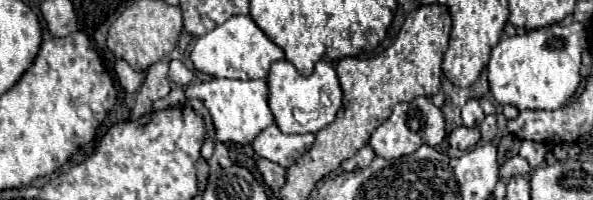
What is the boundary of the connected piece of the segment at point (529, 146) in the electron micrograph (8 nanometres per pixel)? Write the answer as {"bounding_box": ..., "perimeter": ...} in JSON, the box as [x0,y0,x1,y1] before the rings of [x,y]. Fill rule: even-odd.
{"bounding_box":[519,140,549,168],"perimeter":[[[523,140],[523,142],[521,142],[519,156],[521,156],[521,158],[527,158],[529,164],[533,164],[533,168],[537,168],[537,166],[543,164],[547,152],[549,152],[549,150],[545,148],[545,144],[537,144],[537,142],[527,142],[527,140]]]}

